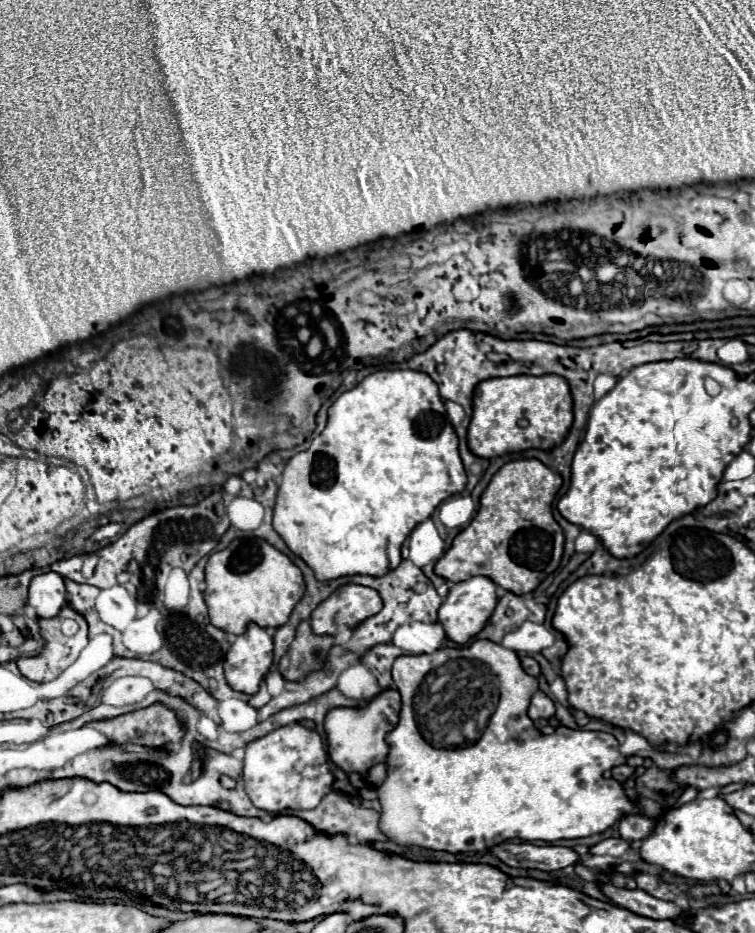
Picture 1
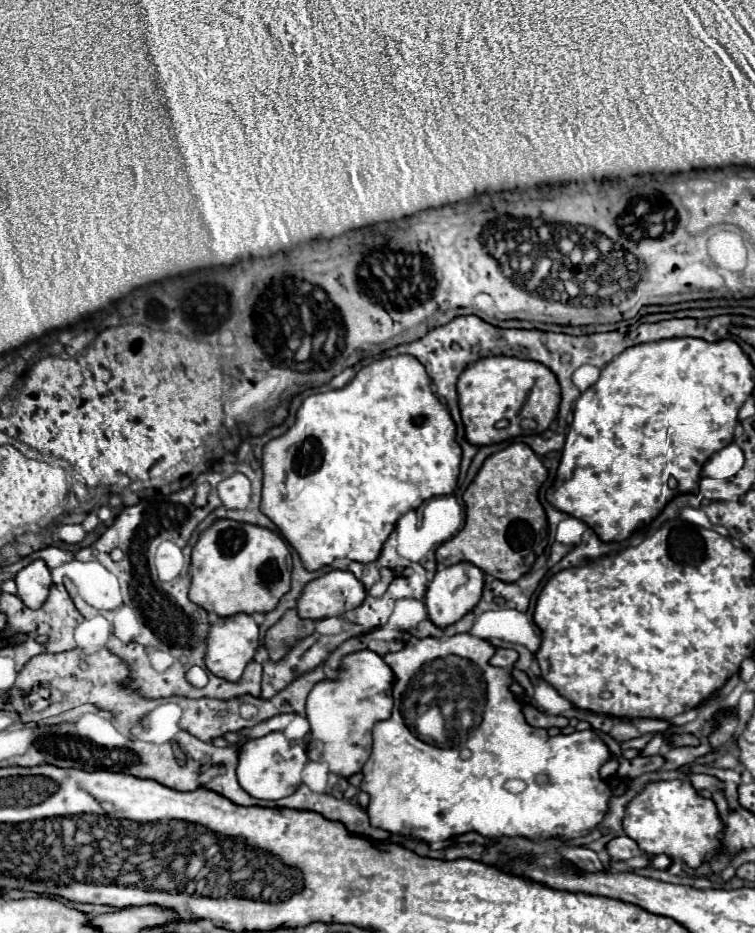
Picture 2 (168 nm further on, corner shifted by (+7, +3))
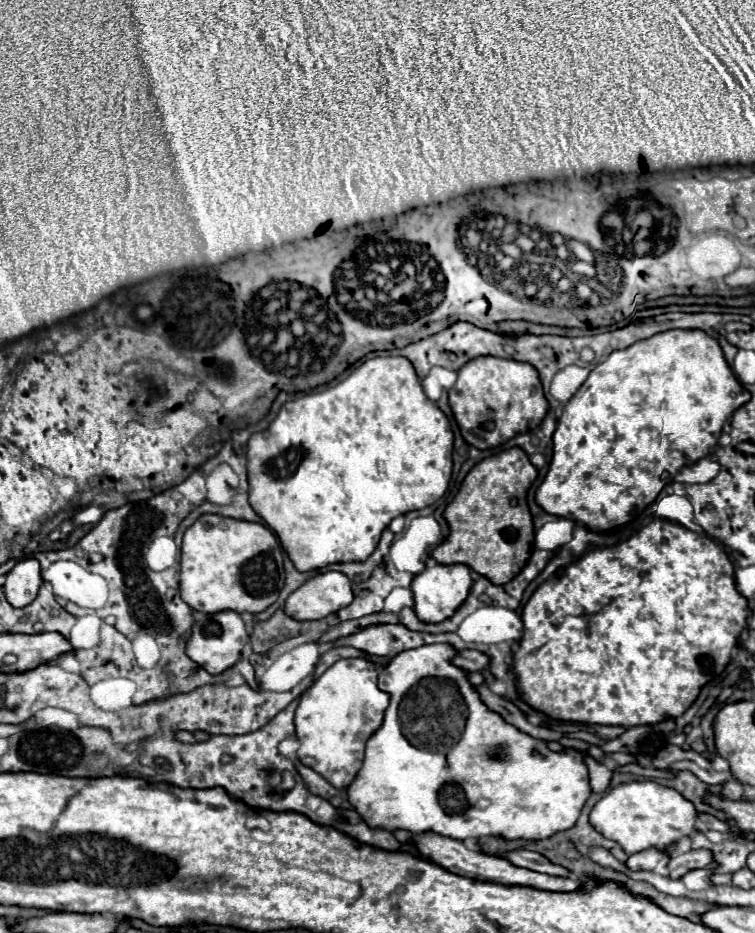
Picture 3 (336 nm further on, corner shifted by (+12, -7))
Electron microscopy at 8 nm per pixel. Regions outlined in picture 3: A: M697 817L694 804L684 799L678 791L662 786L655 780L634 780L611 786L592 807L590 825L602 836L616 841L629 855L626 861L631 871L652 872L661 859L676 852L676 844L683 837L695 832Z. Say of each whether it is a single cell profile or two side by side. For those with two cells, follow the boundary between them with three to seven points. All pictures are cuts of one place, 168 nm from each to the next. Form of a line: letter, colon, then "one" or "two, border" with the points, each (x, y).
A: two, border (676, 843), (669, 843), (662, 847), (652, 846), (634, 852), (629, 856)

